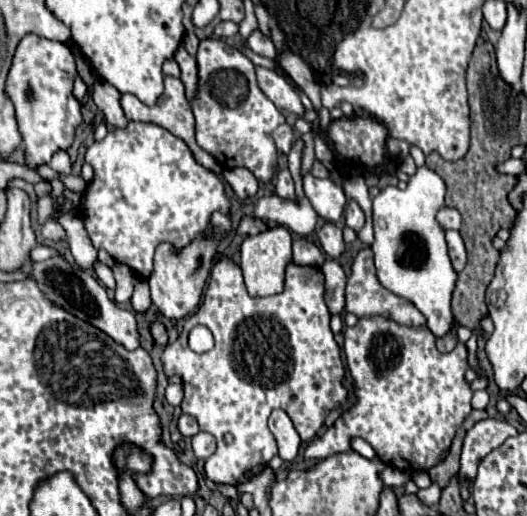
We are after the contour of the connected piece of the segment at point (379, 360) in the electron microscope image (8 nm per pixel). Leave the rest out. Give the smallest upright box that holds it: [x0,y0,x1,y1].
[305,317,473,473]

